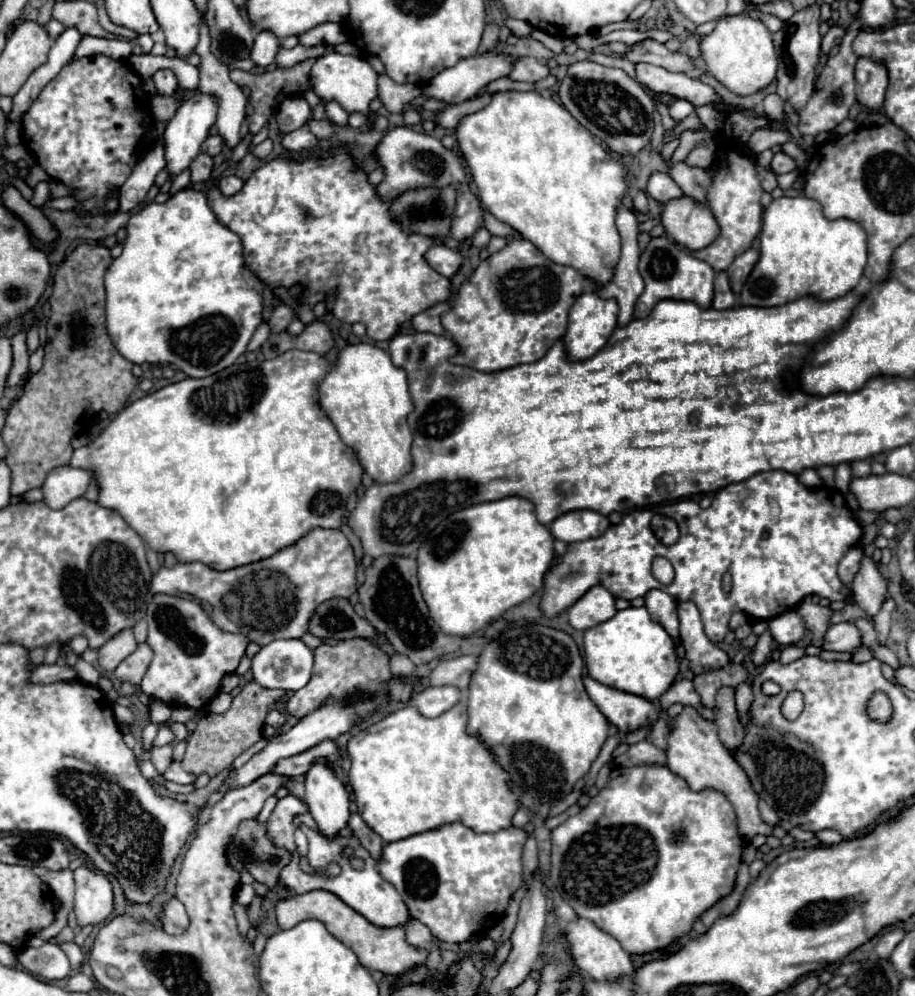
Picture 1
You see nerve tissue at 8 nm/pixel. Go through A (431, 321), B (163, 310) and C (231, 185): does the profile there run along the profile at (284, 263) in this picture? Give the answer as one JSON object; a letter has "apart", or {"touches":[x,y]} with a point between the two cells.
{"A":{"touches":[428,307]},"B":{"touches":[238,238]},"C":{"touches":[228,196]}}

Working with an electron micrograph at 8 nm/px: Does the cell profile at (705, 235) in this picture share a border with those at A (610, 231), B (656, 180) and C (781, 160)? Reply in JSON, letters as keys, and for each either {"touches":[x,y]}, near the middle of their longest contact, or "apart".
{"A":"apart","B":{"touches":[673,198]},"C":"apart"}

